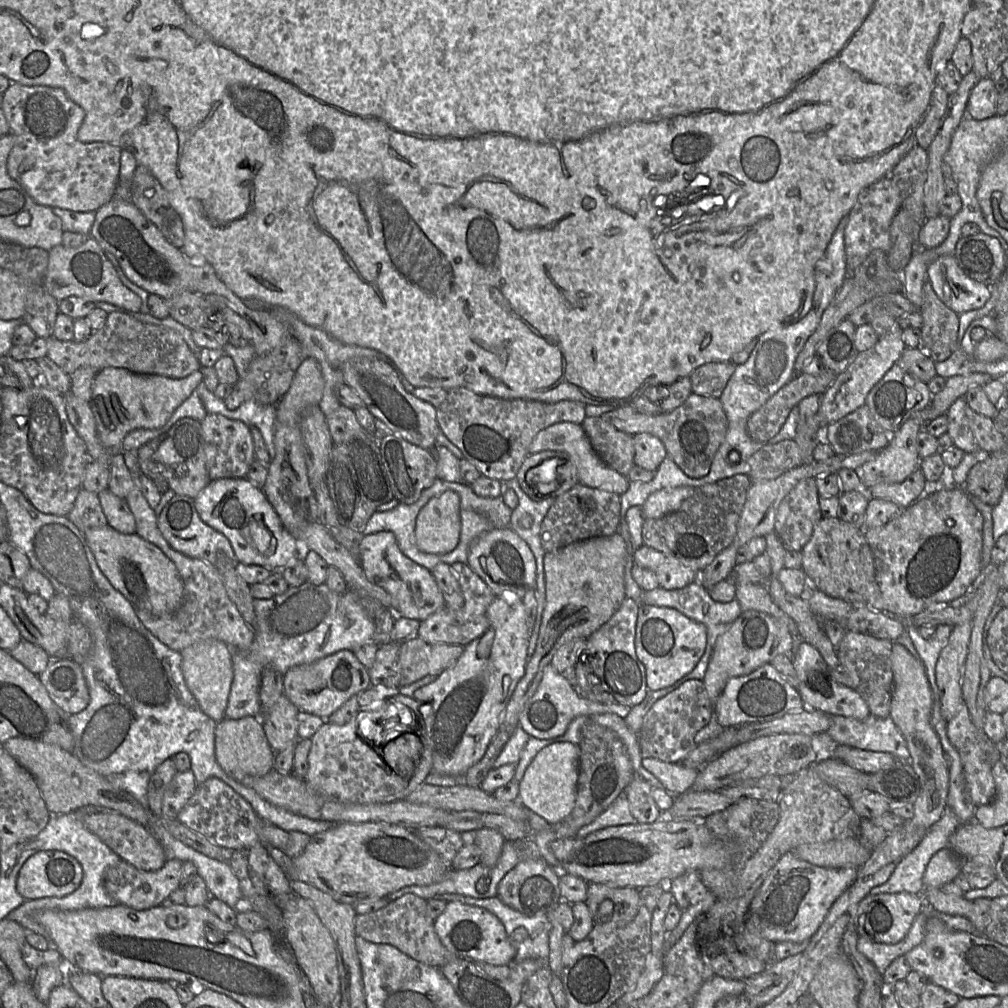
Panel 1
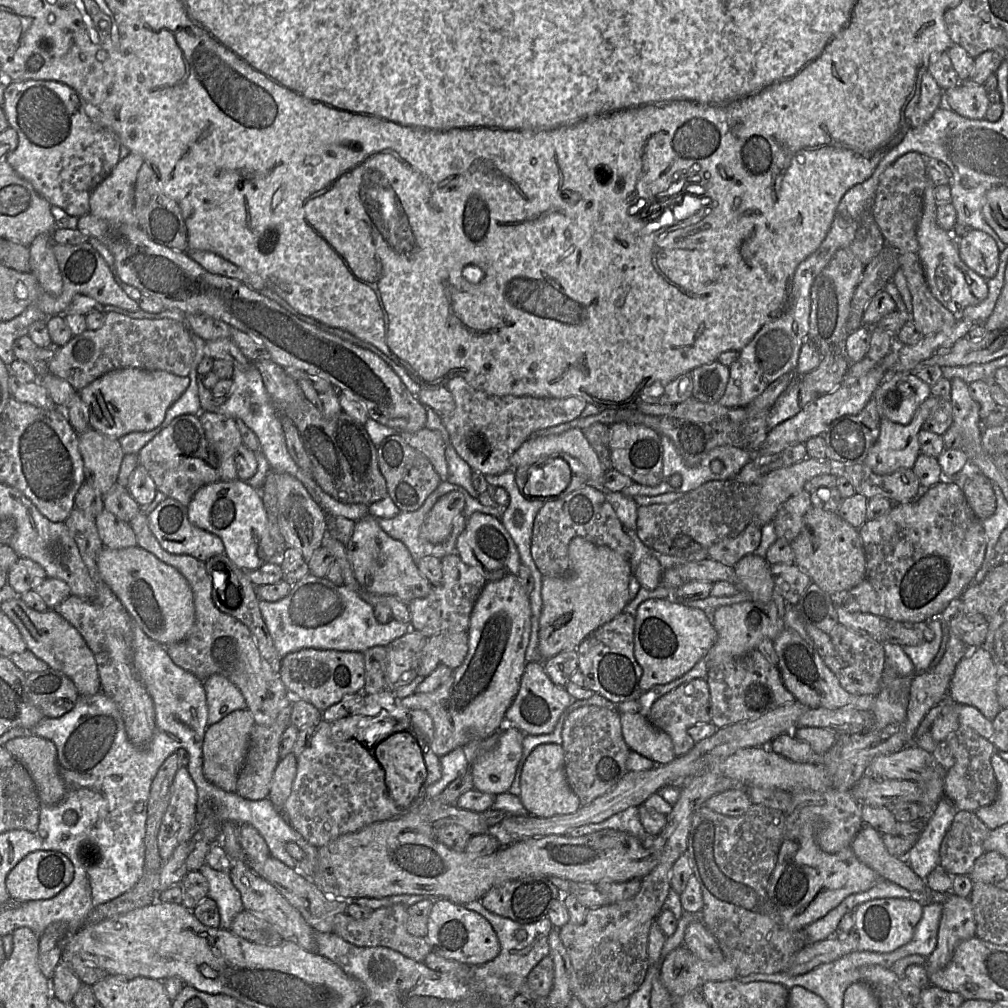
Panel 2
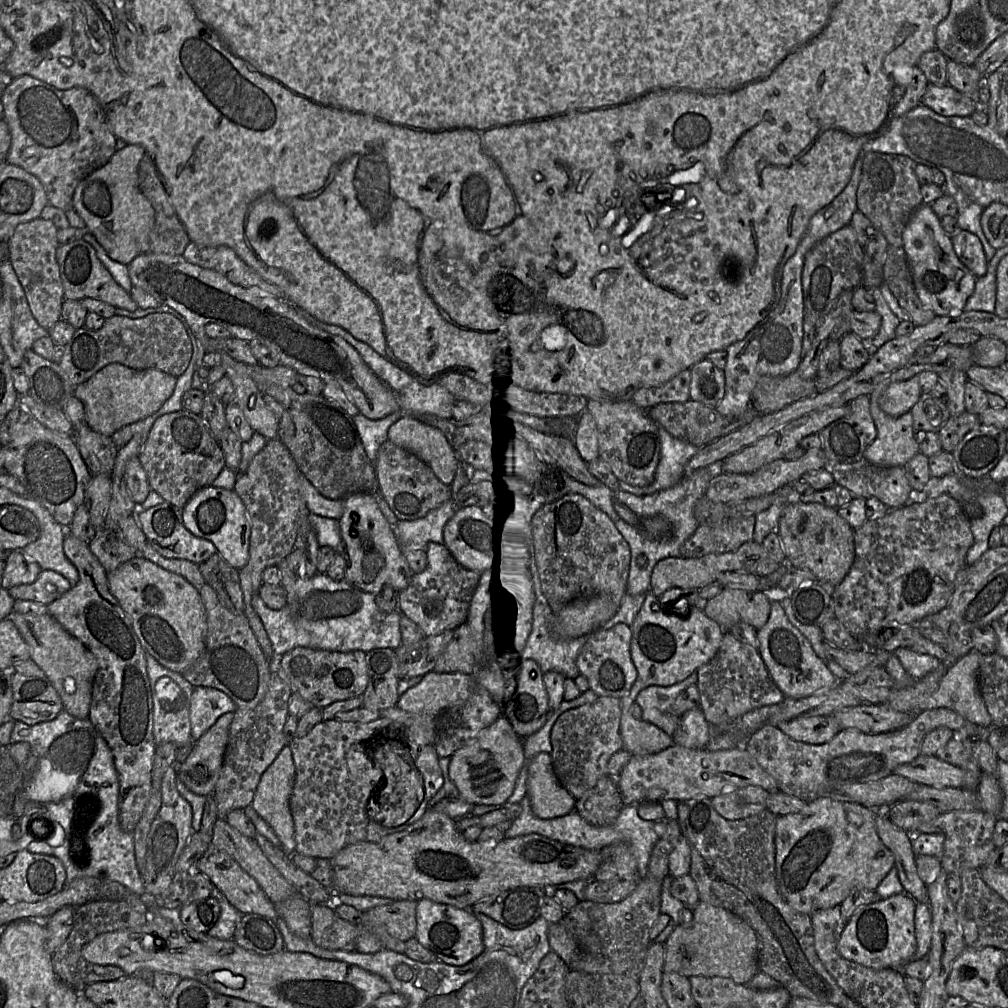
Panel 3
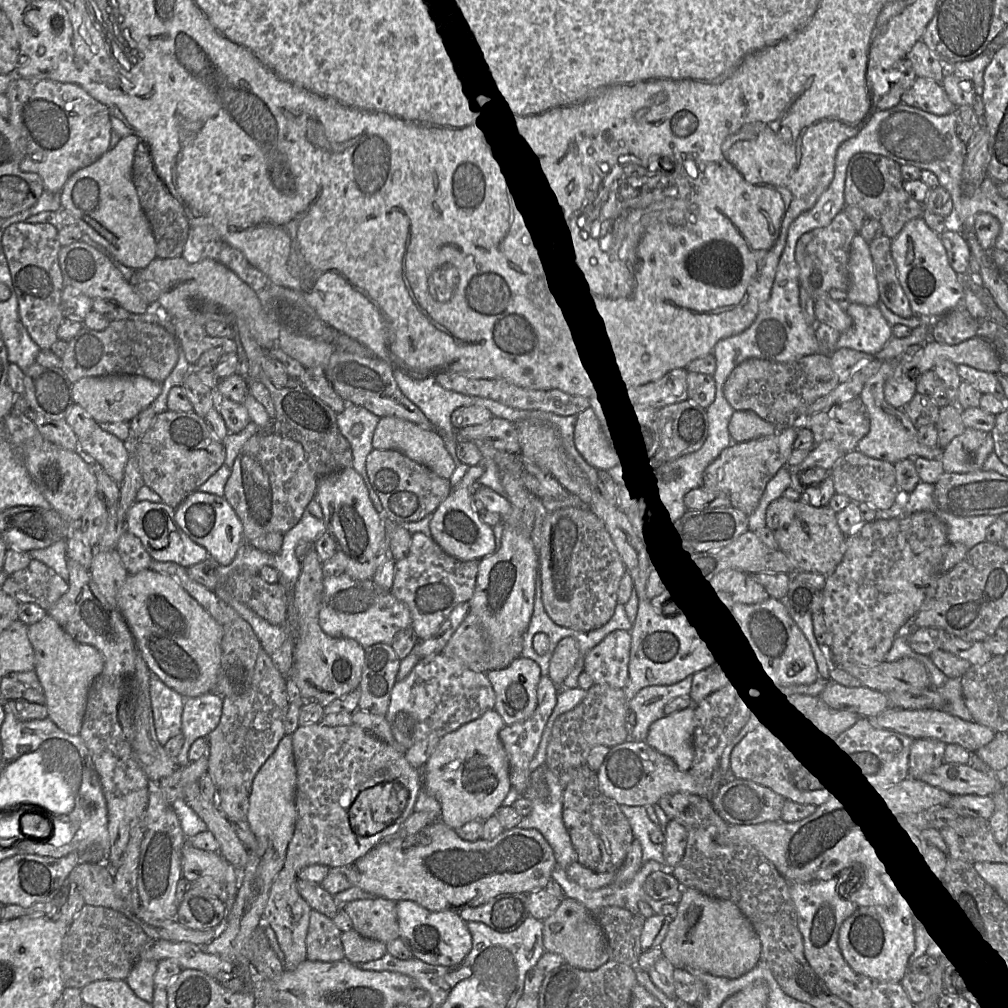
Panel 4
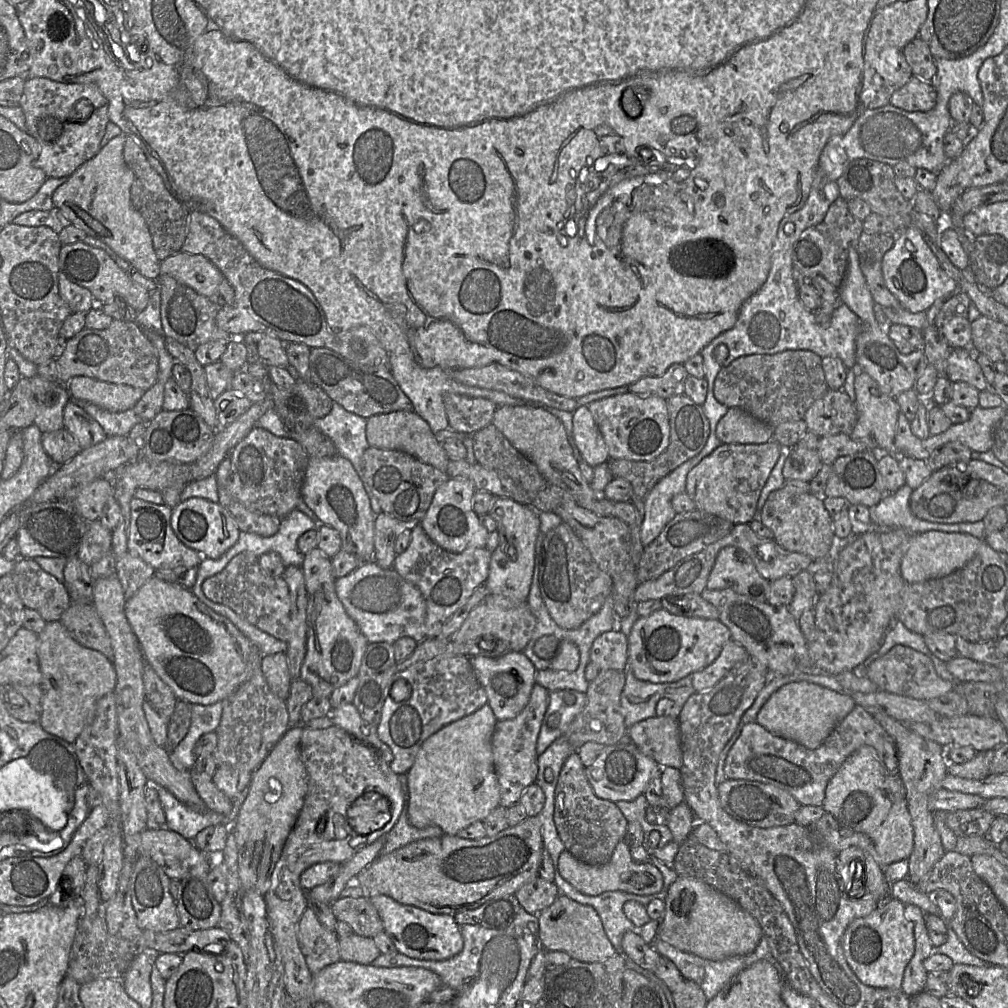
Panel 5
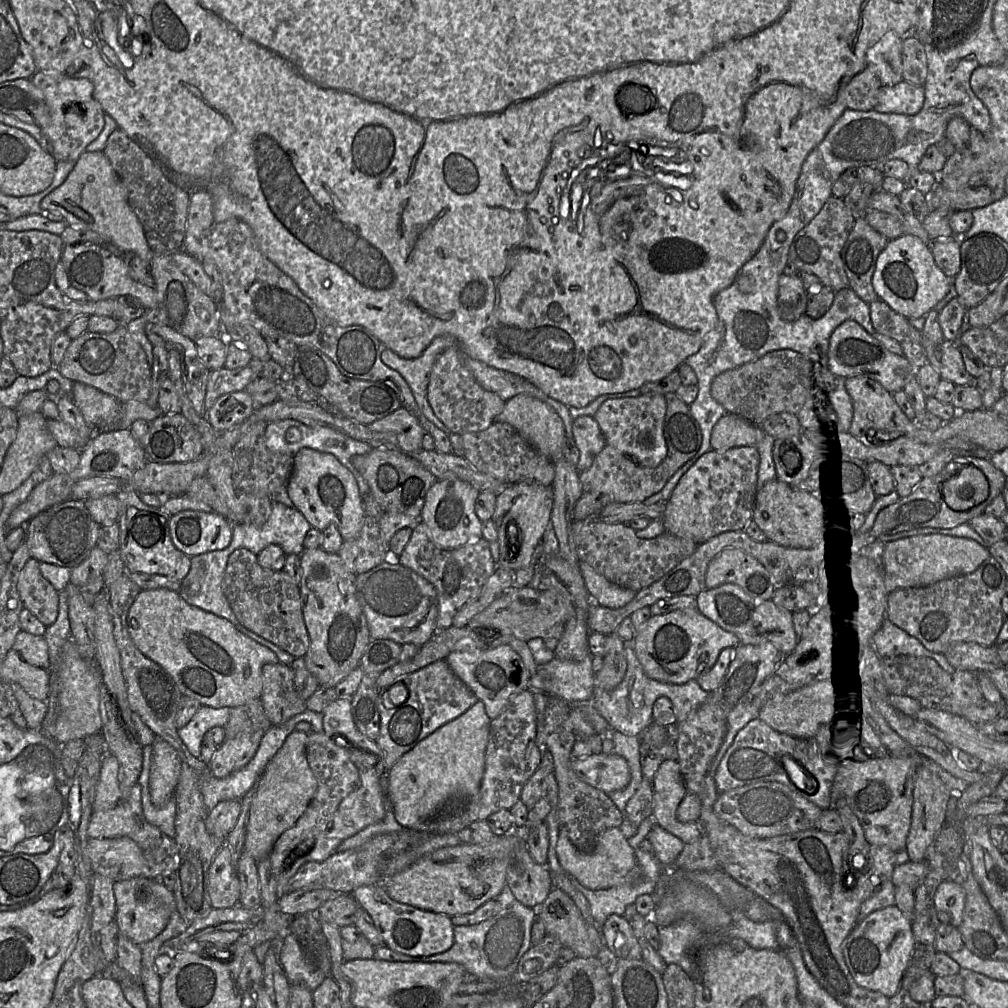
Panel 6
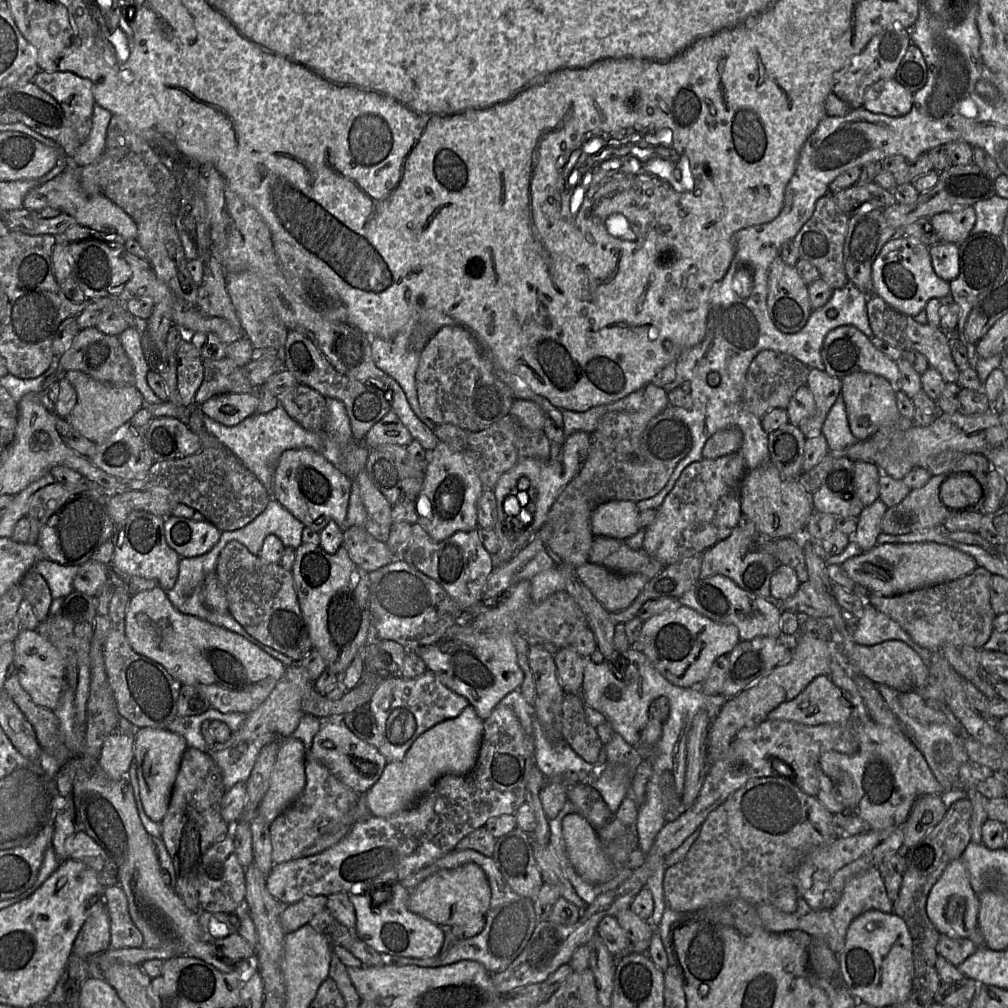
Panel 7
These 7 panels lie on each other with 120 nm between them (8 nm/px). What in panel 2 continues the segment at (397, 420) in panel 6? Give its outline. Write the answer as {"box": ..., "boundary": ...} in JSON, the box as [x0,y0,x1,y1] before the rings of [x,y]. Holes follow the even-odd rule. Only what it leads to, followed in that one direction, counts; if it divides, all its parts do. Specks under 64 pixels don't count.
{"box":[399,428,448,480],"boundary":[[[423,428],[415,433],[399,433],[412,448],[429,459],[442,480],[447,480],[448,465],[445,457],[447,442],[437,430]]]}

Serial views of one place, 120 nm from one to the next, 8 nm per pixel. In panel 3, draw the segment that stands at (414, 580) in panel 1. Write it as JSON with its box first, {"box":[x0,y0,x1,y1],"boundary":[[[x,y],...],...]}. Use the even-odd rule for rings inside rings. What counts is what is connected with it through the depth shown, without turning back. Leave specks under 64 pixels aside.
{"box":[338,492,414,595],"boundary":[[[359,492],[346,496],[343,499],[344,512],[338,520],[341,533],[340,549],[346,560],[345,579],[358,589],[376,595],[384,585],[392,586],[397,592],[408,587],[414,574],[401,552],[393,527],[381,513],[377,501],[370,492]]]}

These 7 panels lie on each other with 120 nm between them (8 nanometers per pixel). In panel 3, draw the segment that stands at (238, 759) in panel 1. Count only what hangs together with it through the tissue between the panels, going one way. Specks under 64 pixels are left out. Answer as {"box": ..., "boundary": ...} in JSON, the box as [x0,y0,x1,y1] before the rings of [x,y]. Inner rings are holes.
{"box":[175,712,234,796],"boundary":[[[234,712],[219,717],[194,743],[186,761],[182,764],[175,763],[178,780],[191,792],[200,796],[213,794],[223,764],[233,718]]]}

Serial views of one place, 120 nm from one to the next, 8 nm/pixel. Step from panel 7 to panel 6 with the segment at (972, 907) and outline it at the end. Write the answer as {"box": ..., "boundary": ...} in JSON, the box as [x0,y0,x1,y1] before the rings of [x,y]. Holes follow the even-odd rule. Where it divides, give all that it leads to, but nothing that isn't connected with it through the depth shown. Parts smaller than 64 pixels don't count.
{"box":[934,880,966,927],"boundary":[[[944,880],[936,889],[934,905],[940,923],[958,927],[963,919],[966,893],[958,883]]]}

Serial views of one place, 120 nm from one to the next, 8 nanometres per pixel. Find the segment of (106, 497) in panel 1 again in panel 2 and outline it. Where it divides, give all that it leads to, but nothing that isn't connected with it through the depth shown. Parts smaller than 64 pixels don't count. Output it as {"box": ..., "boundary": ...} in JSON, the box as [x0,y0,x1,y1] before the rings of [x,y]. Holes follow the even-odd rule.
{"box":[96,510,137,549],"boundary":[[[103,510],[96,517],[96,525],[103,547],[124,549],[137,546],[131,524],[118,519],[114,514]]]}

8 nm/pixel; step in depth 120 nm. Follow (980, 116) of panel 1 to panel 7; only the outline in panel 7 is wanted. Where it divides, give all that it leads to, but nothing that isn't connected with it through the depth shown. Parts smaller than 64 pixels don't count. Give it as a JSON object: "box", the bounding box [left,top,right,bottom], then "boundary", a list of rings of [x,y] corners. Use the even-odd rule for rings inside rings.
{"box":[862,78,913,117],"boundary":[[[894,78],[879,80],[864,92],[862,107],[875,114],[899,117],[912,108],[913,93]]]}

